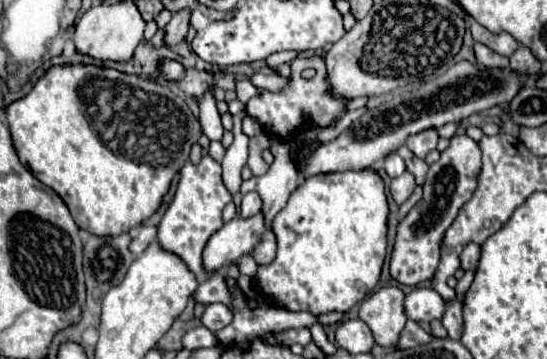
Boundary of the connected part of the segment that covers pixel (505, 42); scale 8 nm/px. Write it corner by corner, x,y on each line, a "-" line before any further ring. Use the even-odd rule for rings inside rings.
475,19
469,21
469,29
471,29
471,35
473,35
475,41
487,45
495,53
501,53
503,57
511,57
517,51
517,47
519,47
519,43
509,33
495,35
495,33
487,31
483,25
479,25

